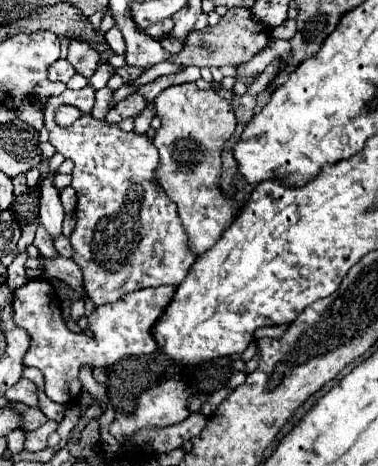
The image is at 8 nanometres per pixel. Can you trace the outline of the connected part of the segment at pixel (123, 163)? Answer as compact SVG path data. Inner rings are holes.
M86 85L84 89L66 89L62 95L50 97L44 105L44 127L50 131L50 143L56 147L56 151L74 163L70 185L76 189L78 205L76 229L70 237L70 243L74 247L72 259L80 265L84 273L84 287L88 297L96 305L108 305L112 301L120 301L120 297L136 289L182 283L196 257L186 245L186 233L178 219L174 201L158 187L154 179L154 169L158 165L158 149L154 149L152 139L148 137L148 133L122 131L116 123L96 119L92 115L94 95L96 91ZM66 103L78 107L82 115L70 127L58 127L54 121L54 113L60 105Z

